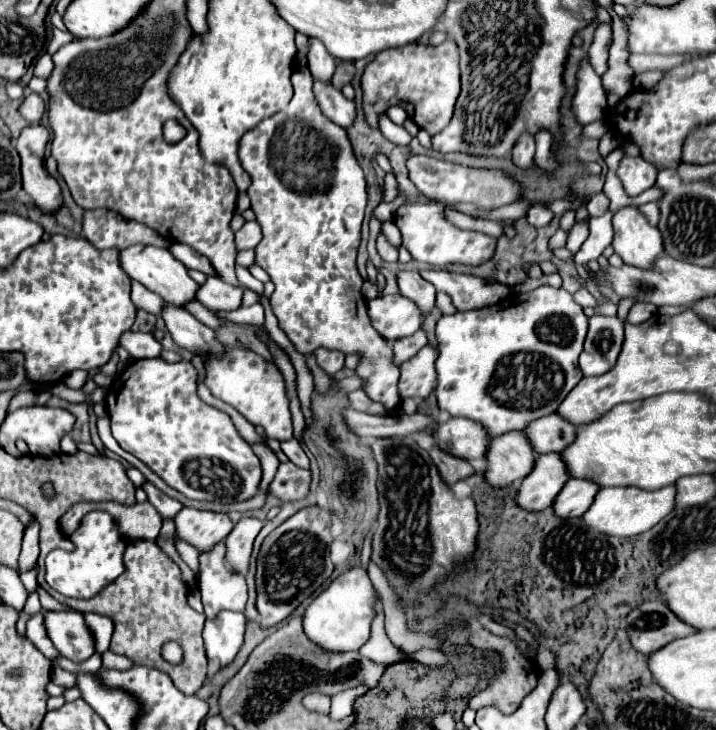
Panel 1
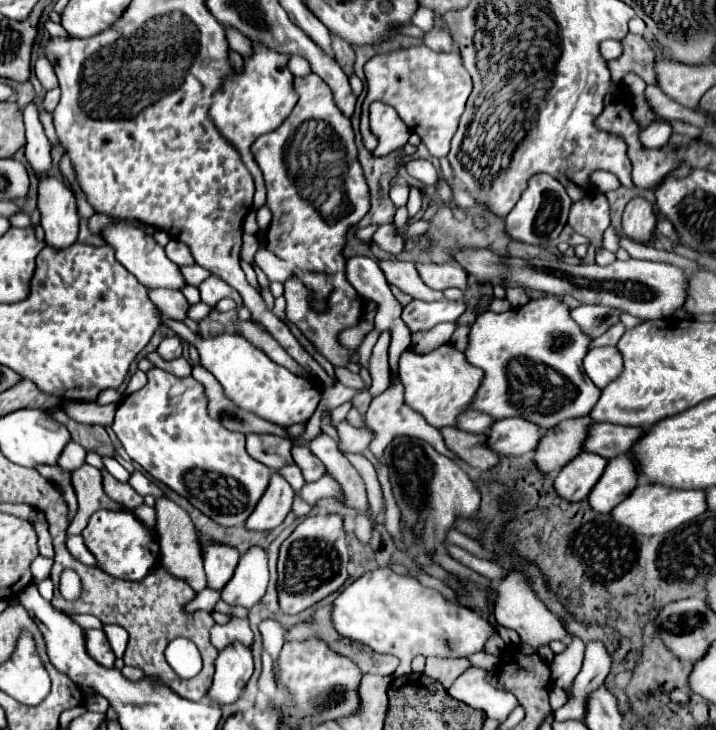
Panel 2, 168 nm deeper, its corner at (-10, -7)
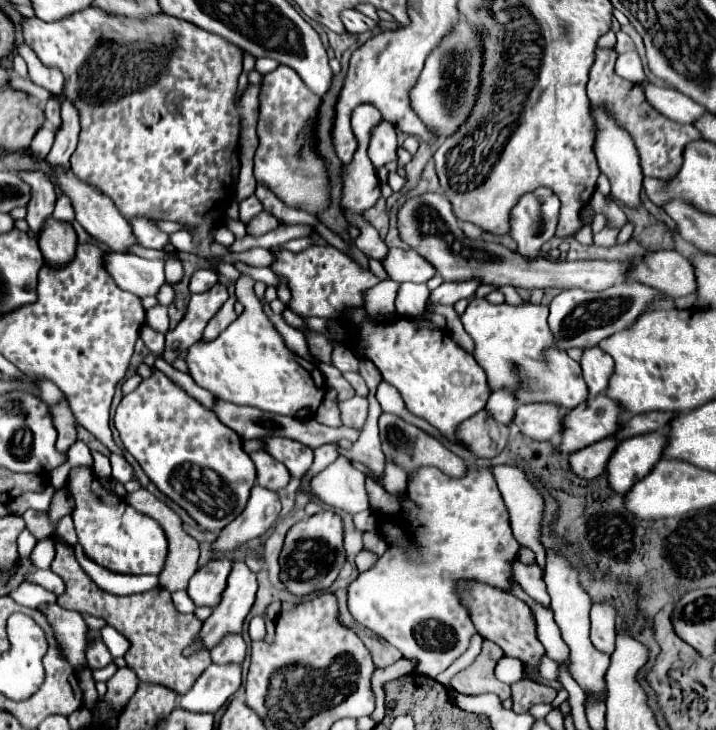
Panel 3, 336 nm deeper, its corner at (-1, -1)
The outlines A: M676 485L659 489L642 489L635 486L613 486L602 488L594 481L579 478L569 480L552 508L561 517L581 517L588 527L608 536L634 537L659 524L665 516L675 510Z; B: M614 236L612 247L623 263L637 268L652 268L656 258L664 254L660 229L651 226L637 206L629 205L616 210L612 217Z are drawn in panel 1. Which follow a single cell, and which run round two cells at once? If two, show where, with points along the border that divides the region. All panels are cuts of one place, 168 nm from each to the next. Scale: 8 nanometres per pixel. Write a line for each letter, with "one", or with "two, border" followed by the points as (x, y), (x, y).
A: two, border (601, 487), (595, 494), (591, 505), (581, 517)
B: one

